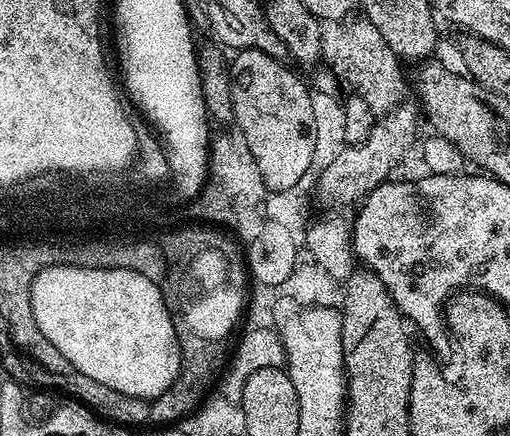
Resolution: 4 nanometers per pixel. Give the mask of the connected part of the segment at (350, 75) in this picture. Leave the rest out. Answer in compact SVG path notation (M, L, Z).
M364 18L327 23L322 31L322 54L325 63L337 77L346 78L376 110L389 110L405 101L406 80L399 58L388 49L375 26Z

